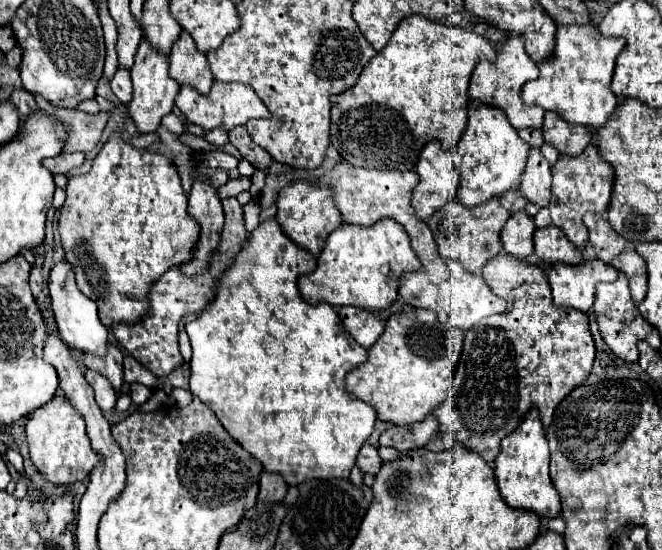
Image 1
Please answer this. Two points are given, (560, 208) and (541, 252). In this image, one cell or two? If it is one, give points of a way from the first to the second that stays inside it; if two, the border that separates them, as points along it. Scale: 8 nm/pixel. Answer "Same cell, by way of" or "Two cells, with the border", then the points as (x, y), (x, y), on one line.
Two cells, with the border (552, 224), (558, 227), (558, 229), (561, 229), (561, 232), (563, 232), (563, 234), (574, 244), (574, 247), (577, 247), (579, 250), (581, 250)

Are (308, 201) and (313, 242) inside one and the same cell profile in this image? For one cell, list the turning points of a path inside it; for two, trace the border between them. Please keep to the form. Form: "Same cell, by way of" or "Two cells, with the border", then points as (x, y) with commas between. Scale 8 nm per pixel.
Same cell, by way of (314, 206)

